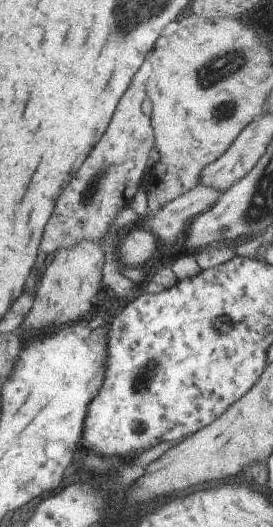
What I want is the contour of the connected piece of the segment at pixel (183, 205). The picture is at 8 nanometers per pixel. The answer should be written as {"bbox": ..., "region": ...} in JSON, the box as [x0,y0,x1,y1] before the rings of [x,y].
{"bbox":[138,184,223,247],"region":[[[197,184],[183,195],[166,203],[152,218],[146,215],[145,218],[138,219],[138,227],[151,228],[157,240],[161,240],[165,247],[168,247],[174,243],[185,223],[208,210],[223,192]]]}

